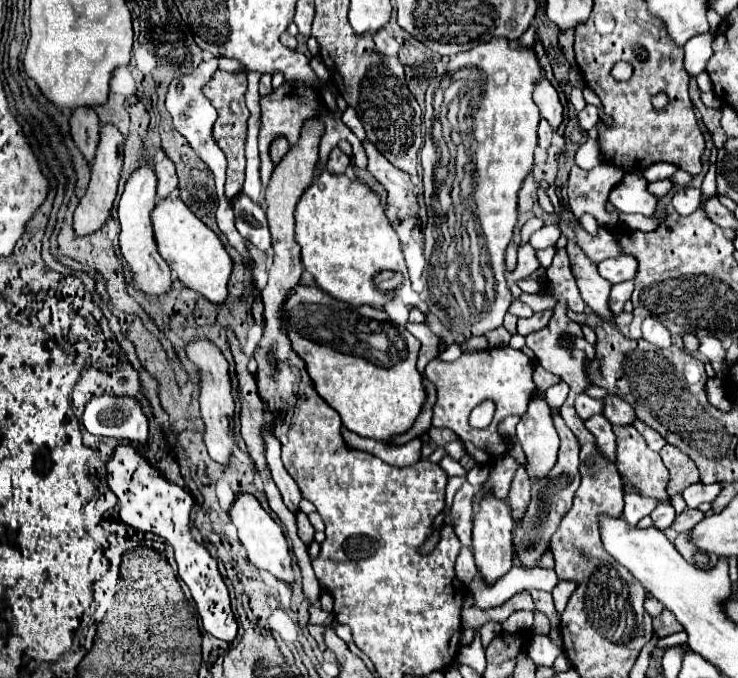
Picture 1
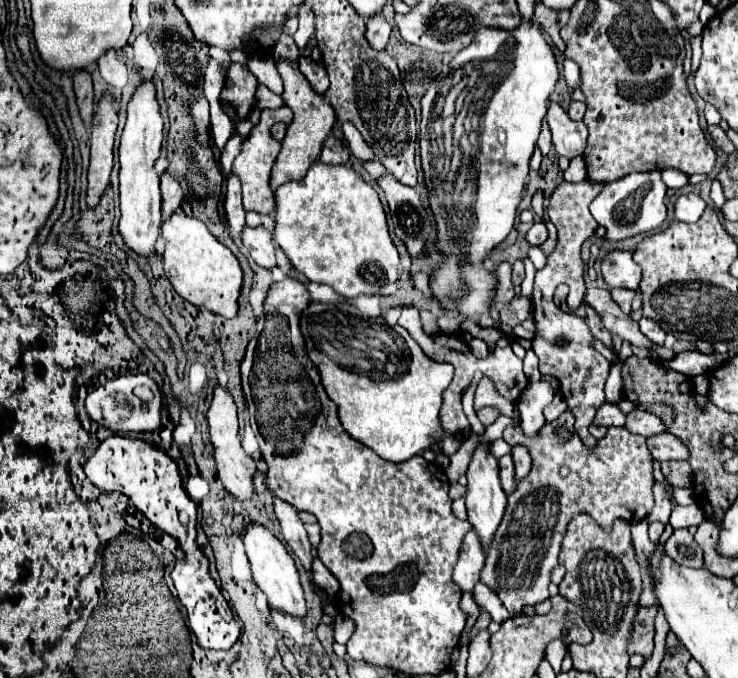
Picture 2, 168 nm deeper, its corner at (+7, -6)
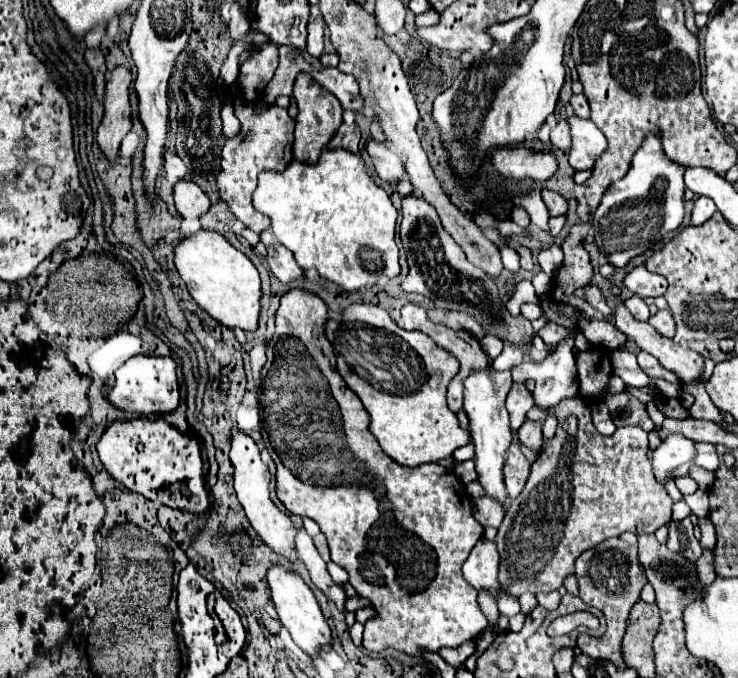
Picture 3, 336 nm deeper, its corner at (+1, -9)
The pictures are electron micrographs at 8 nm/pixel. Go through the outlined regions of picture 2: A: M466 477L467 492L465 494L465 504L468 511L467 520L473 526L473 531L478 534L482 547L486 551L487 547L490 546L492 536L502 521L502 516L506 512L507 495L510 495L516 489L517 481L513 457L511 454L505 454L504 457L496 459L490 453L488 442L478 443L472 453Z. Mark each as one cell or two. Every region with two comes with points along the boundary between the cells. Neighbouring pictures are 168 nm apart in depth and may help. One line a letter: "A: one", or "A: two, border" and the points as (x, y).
A: two, border (499, 459), (498, 476), (501, 488), (507, 494)

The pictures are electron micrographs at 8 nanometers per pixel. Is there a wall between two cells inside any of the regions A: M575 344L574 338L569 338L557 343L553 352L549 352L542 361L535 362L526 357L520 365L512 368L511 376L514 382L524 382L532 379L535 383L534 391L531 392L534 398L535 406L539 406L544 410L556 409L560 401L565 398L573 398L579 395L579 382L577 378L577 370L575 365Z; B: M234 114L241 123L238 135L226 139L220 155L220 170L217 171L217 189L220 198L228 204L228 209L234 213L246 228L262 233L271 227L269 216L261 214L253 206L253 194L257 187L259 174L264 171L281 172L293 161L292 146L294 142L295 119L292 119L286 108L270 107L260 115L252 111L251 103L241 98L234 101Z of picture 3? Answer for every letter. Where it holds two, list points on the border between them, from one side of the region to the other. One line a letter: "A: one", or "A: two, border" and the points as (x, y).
A: one
B: one

